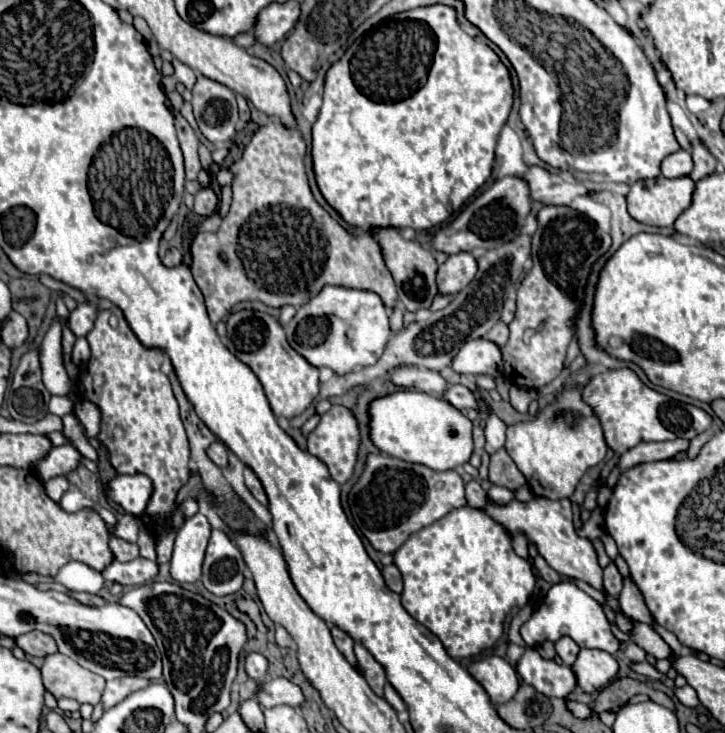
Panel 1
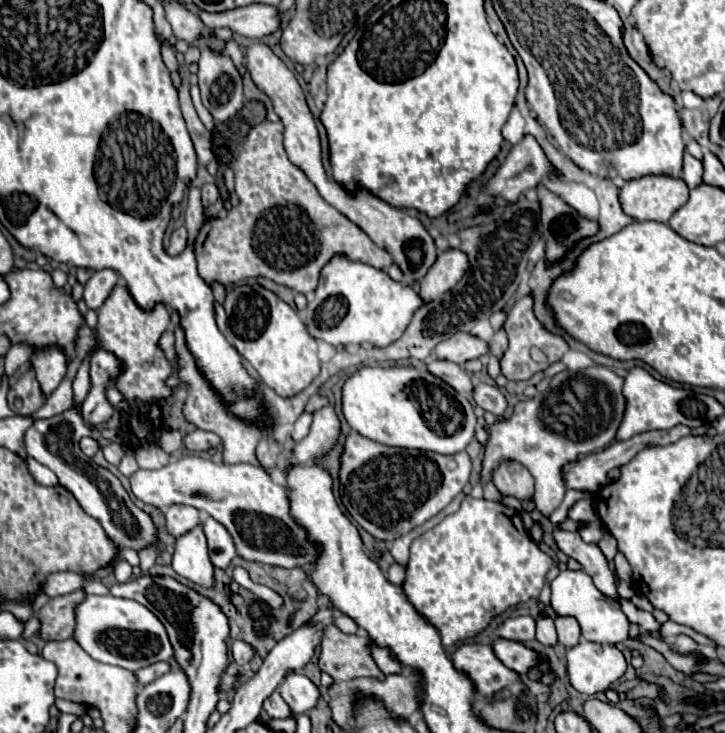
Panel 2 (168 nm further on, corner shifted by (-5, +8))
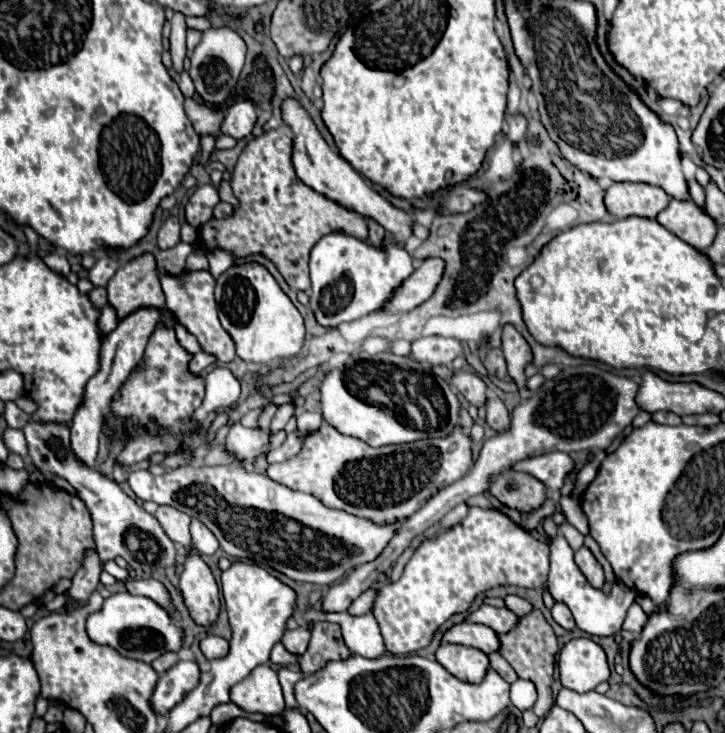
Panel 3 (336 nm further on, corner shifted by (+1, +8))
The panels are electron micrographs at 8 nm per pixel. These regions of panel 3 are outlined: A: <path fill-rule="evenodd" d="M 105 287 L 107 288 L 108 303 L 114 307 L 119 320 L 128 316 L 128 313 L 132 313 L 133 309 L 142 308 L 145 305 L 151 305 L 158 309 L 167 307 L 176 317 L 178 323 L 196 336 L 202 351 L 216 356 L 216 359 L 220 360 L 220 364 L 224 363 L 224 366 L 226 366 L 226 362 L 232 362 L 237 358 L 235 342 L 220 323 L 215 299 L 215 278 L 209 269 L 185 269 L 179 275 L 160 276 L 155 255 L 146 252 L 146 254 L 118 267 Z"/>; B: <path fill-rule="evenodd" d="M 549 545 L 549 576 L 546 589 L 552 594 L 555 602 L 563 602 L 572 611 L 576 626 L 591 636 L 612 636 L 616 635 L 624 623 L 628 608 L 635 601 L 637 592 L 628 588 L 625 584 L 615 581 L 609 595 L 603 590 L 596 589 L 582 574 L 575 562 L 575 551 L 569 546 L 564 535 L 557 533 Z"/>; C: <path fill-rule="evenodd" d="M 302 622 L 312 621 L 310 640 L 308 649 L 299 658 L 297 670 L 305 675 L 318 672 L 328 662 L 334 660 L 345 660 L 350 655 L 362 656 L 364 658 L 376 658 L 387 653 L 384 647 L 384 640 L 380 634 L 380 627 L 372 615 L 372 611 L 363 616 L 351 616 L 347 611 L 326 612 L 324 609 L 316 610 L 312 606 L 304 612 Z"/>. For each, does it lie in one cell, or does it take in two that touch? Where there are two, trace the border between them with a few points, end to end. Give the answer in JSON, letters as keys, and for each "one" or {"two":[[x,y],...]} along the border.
{"A":{"two":[[160,276],[159,282],[164,295],[165,306]]},"B":"one","C":{"two":[[313,623],[316,620],[336,622],[340,627],[343,642],[352,654]]}}

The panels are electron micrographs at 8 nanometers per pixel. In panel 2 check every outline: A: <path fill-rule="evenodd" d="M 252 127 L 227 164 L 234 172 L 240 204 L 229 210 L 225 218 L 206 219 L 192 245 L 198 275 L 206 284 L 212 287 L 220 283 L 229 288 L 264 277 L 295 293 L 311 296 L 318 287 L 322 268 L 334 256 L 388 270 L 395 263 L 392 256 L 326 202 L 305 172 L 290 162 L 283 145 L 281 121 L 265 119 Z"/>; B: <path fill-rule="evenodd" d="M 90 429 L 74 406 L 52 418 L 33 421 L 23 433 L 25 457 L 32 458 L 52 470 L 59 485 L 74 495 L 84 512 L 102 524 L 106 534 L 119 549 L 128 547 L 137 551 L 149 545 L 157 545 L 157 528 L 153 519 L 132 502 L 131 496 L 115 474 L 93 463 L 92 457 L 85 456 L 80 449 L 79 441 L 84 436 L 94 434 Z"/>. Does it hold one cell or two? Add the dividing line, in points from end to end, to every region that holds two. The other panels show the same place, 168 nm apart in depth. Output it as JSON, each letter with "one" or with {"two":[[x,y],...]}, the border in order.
{"A":"one","B":"one"}

